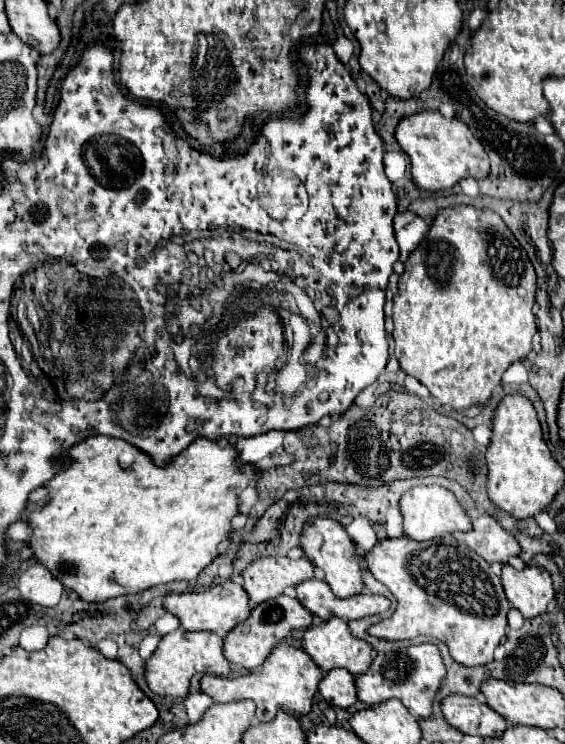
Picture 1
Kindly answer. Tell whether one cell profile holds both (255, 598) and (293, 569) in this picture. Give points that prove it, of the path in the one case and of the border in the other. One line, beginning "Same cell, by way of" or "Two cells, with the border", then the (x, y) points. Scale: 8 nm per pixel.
Same cell, by way of (278, 584)

